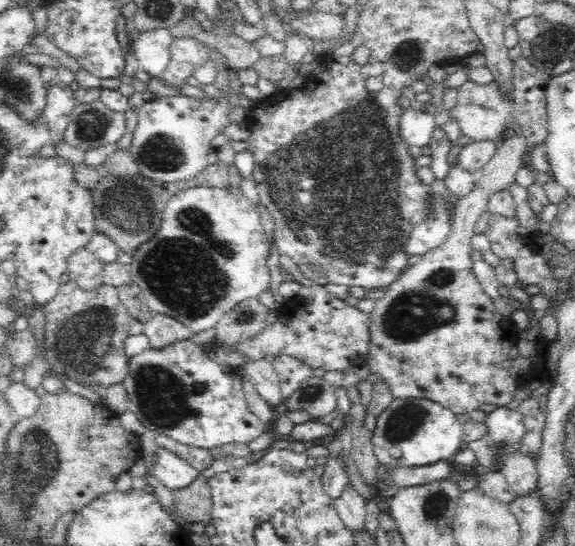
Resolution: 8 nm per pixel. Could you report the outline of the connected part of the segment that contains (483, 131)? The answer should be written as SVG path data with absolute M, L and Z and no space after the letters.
M521 54L512 60L512 66L512 86L510 87L512 98L510 100L505 98L505 94L501 92L495 79L484 85L467 80L455 90L456 101L450 107L450 117L457 121L460 133L472 139L474 143L493 141L499 147L508 139L511 131L523 136L527 142L527 151L521 159L521 167L526 167L533 163L532 152L536 146L546 144L548 129L545 86L553 75L537 68Z

